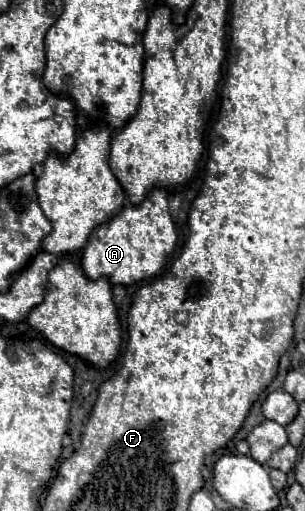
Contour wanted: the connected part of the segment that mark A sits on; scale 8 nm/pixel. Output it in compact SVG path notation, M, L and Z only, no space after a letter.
M154 187L146 193L142 203L126 205L122 211L92 231L82 251L82 267L90 279L108 275L114 285L130 285L134 281L160 273L166 265L166 259L172 255L174 245L176 227L170 217L168 191Z

